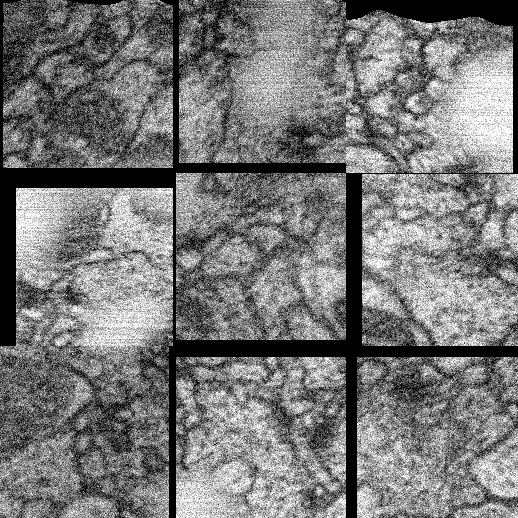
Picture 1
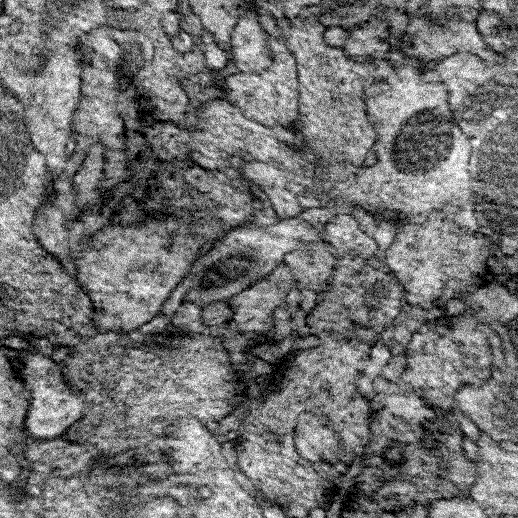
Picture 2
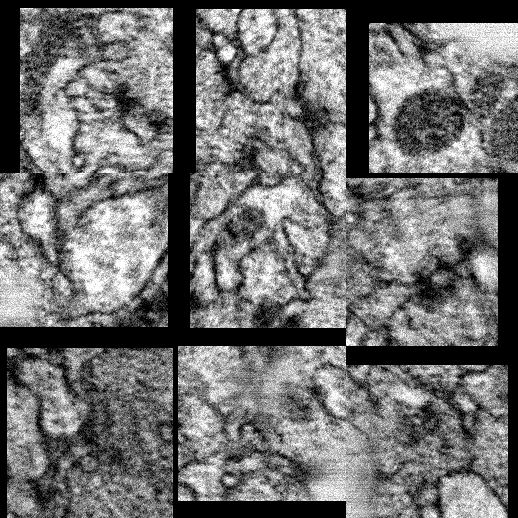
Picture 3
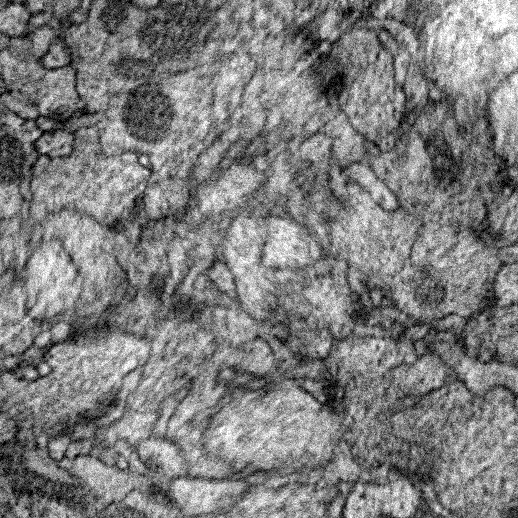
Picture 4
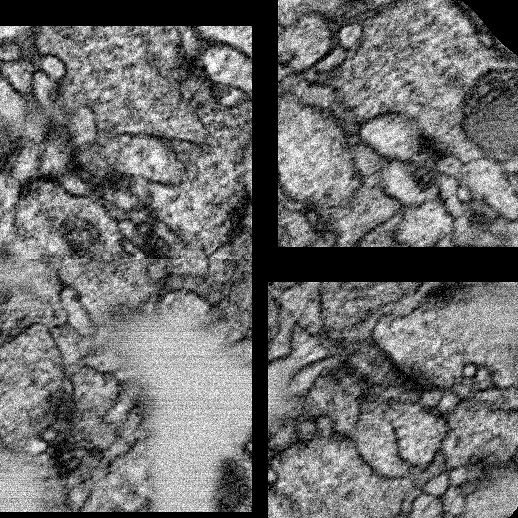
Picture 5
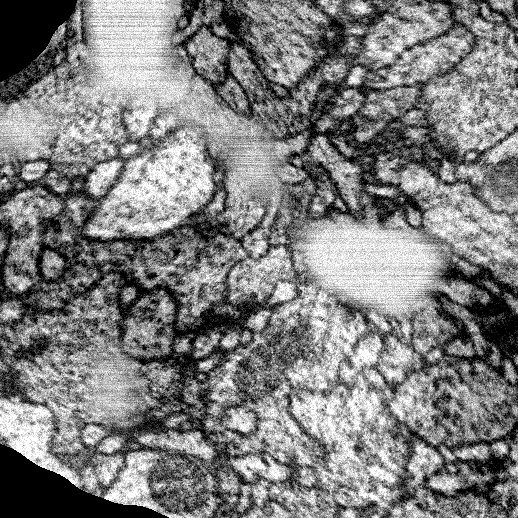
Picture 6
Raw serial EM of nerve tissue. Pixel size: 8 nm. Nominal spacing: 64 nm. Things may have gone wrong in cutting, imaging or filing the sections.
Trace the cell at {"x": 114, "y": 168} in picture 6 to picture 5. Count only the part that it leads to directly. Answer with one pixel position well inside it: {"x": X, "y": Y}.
{"x": 309, "y": 94}

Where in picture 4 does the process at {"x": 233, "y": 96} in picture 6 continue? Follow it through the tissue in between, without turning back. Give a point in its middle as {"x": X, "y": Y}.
{"x": 159, "y": 429}

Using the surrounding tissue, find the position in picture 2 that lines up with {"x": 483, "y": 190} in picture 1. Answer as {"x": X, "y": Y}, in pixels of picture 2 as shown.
{"x": 134, "y": 118}

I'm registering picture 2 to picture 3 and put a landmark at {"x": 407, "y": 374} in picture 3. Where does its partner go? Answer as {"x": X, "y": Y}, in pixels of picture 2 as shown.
{"x": 408, "y": 385}

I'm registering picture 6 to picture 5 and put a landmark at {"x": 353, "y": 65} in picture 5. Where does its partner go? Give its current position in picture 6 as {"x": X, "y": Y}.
{"x": 65, "y": 163}

